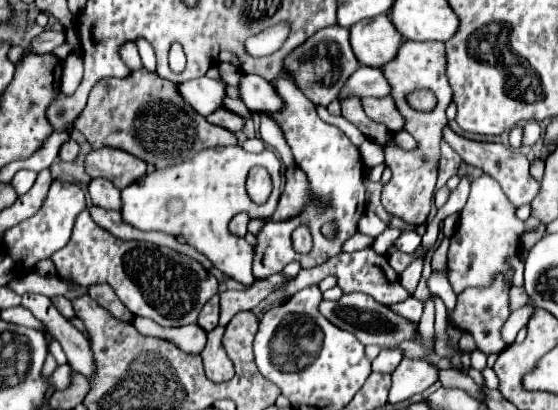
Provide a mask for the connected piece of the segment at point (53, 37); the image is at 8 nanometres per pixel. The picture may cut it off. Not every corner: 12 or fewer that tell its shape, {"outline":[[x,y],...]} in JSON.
{"outline":[[45,30],[31,42],[35,54],[53,52],[63,30]]}

